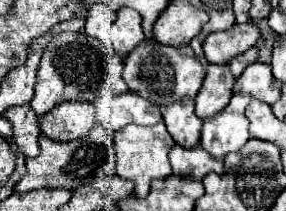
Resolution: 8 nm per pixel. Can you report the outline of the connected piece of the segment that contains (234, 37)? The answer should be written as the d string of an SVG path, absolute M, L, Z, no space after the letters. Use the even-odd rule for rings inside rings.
M232 25L226 31L218 31L218 33L210 33L210 37L206 37L202 49L208 61L218 63L218 65L226 65L228 61L232 61L236 55L242 55L246 49L250 49L250 45L254 45L258 41L260 33L256 25Z

